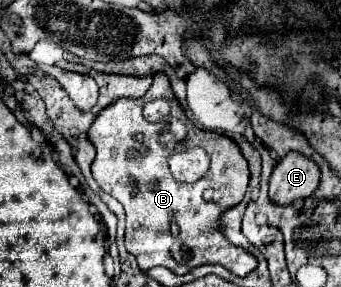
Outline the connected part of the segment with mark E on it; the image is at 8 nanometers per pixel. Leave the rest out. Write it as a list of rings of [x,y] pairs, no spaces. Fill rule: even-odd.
[[[289,152],[275,168],[269,180],[269,198],[279,206],[291,206],[295,200],[309,198],[319,186],[317,164],[297,152]]]

